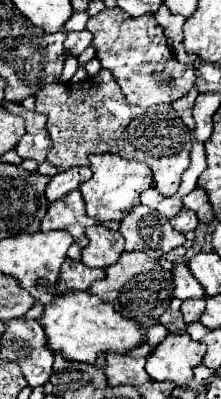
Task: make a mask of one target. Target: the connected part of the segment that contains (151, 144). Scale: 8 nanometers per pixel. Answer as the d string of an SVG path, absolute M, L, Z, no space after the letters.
M102 69L96 77L80 83L48 83L36 93L36 111L48 117L52 149L48 161L58 171L88 165L88 155L112 151L126 159L146 163L154 173L154 187L162 195L174 195L182 173L190 167L192 131L178 119L172 105L154 105L142 109L126 103L112 73Z

